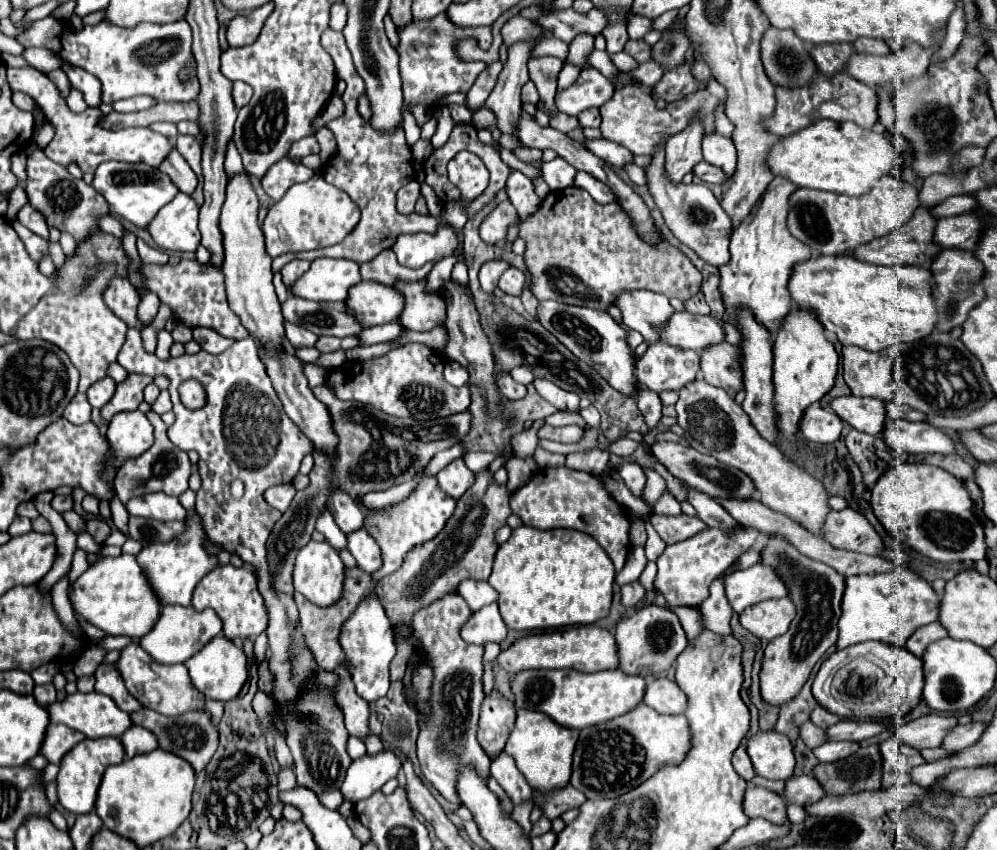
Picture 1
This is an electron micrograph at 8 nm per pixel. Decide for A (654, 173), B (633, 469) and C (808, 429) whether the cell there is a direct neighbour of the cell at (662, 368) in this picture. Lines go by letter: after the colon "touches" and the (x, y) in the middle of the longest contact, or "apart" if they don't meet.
A: apart
B: apart
C: apart

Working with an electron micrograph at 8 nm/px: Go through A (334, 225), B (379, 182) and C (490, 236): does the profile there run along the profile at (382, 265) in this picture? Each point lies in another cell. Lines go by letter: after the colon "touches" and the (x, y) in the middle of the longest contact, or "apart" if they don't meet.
A: apart
B: touches (375, 256)
C: apart

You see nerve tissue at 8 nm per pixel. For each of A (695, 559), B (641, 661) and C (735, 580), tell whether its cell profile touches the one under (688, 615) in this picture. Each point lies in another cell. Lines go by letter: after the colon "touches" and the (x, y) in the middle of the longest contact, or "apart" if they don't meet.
A: touches (686, 606)
B: touches (681, 625)
C: apart

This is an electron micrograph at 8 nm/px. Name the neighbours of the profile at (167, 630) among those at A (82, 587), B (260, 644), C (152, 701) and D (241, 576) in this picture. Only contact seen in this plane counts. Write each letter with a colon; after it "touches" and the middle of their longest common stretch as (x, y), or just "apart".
A: touches (152, 625)
B: apart
C: touches (153, 658)
D: touches (213, 611)

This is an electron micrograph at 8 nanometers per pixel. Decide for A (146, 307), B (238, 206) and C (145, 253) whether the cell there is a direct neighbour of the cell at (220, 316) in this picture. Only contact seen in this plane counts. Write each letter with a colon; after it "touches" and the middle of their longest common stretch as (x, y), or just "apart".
A: touches (156, 294)
B: touches (229, 306)
C: touches (155, 263)

